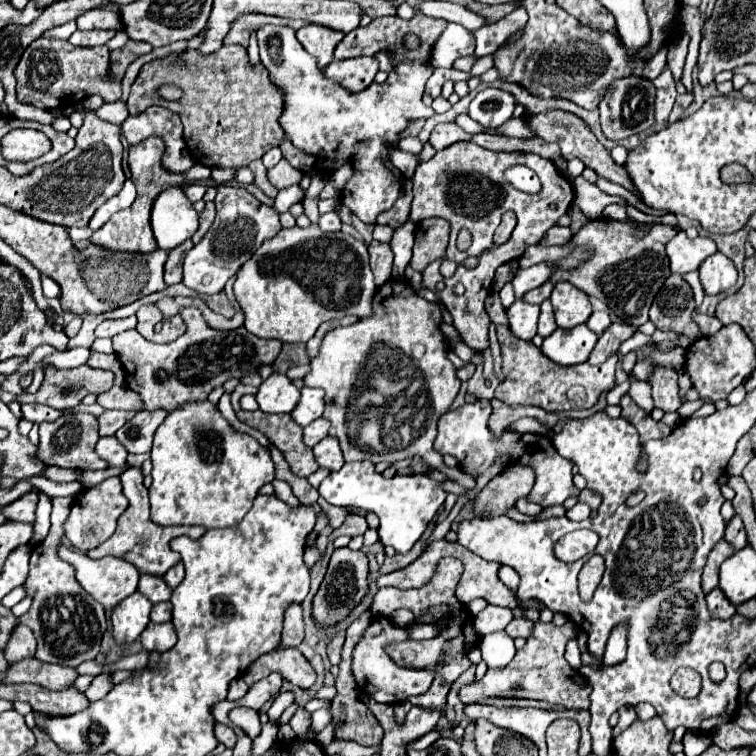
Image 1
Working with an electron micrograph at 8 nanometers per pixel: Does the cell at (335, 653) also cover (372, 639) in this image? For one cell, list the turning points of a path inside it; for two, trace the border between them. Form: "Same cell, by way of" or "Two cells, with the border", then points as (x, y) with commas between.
Two cells, with the border (361, 692), (355, 682), (352, 671), (353, 650), (361, 641), (365, 630), (371, 626), (371, 622), (375, 620), (375, 617)

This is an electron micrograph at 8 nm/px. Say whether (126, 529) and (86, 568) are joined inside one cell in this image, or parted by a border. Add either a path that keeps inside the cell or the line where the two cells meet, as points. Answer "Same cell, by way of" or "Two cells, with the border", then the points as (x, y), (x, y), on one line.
Two cells, with the border (86, 553), (92, 559), (116, 556), (117, 558), (127, 560), (127, 562), (130, 562), (139, 570), (140, 575)

